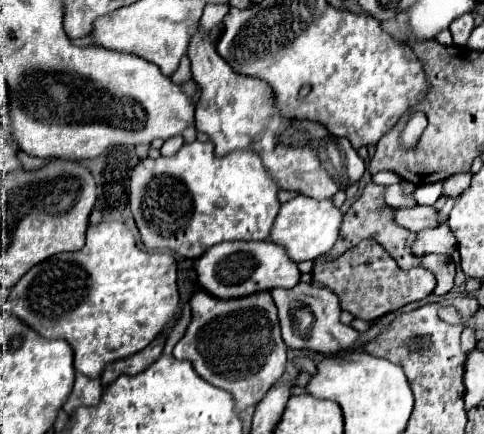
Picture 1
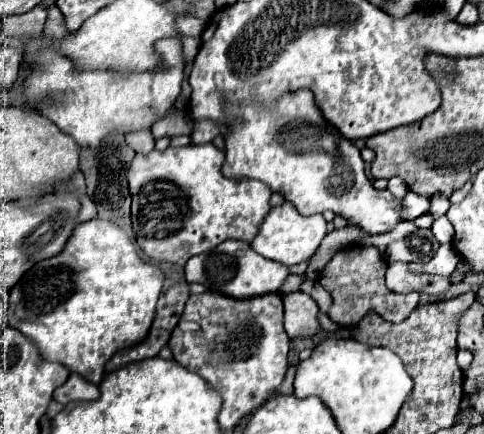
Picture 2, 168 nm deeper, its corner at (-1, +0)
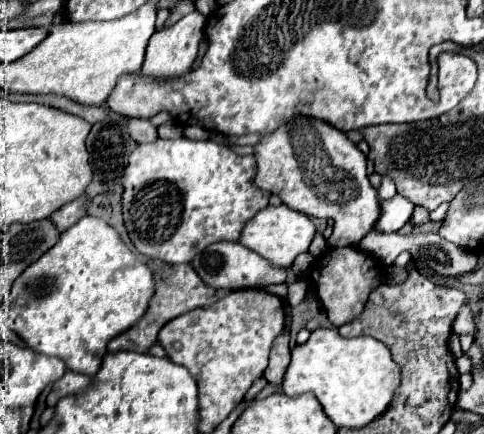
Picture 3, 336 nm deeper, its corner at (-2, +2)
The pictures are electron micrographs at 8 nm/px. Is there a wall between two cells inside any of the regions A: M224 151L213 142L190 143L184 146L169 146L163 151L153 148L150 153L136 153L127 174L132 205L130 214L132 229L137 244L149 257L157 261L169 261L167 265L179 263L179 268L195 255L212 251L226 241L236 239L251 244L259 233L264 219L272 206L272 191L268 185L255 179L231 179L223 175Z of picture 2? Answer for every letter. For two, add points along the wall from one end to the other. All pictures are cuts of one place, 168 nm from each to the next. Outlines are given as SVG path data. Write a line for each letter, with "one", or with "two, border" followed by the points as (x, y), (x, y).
A: one

